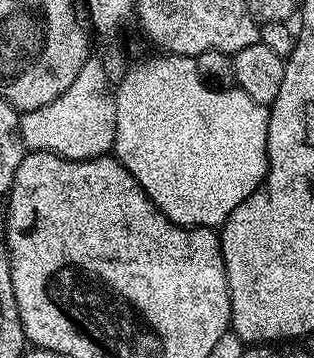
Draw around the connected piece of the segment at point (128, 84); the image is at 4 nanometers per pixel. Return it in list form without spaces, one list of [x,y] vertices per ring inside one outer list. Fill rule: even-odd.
[[[168,54],[157,56],[155,60],[145,60],[142,64],[134,63],[126,71],[126,77],[123,78],[121,84],[115,88],[117,109],[115,110],[115,138],[112,155],[116,156],[118,162],[133,175],[135,182],[139,182],[139,186],[147,194],[147,198],[151,198],[153,205],[171,222],[184,224],[187,228],[220,229],[226,218],[235,210],[235,206],[239,206],[239,202],[246,200],[265,180],[269,169],[269,159],[267,158],[268,107],[249,98],[237,86],[222,89],[210,88],[197,73],[197,62],[194,57],[170,56]]]

